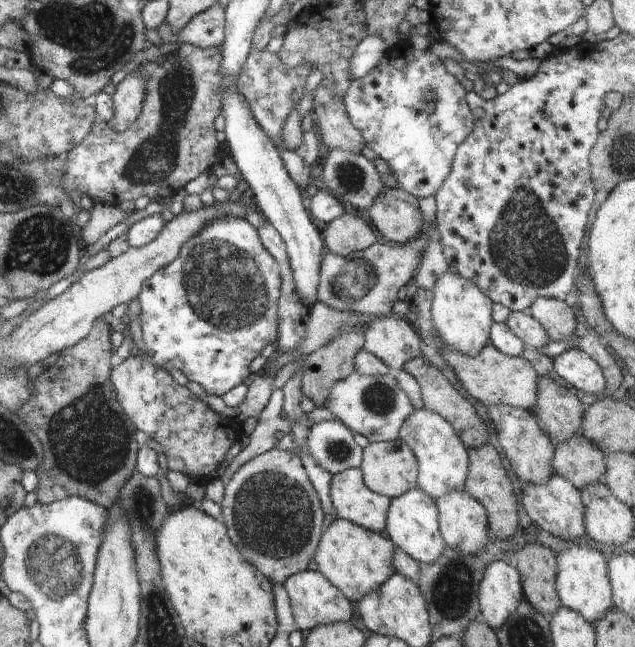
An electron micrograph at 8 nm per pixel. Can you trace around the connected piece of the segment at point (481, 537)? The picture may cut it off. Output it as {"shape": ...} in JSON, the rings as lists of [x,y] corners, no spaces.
{"shape":[[[453,491],[435,500],[440,533],[445,546],[458,552],[476,556],[491,540],[492,535],[487,526],[487,515],[482,504],[479,504],[468,492]]]}

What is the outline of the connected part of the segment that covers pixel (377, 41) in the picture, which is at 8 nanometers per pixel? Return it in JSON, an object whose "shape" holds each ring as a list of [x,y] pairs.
{"shape":[[[367,34],[358,44],[350,60],[350,70],[354,80],[366,76],[385,55],[388,44],[378,34]]]}

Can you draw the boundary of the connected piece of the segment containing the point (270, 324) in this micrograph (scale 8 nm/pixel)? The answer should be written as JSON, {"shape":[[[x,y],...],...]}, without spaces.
{"shape":[[[228,216],[215,219],[208,224],[197,236],[194,236],[189,242],[182,246],[178,258],[165,268],[158,270],[143,285],[140,295],[137,297],[142,313],[138,319],[142,325],[142,334],[144,335],[144,352],[142,358],[152,364],[155,368],[163,368],[163,366],[172,366],[176,370],[184,373],[184,377],[189,382],[200,384],[208,395],[216,395],[222,397],[232,388],[239,386],[241,383],[249,382],[253,377],[249,370],[249,366],[260,354],[262,349],[268,344],[276,344],[278,340],[278,299],[281,291],[280,268],[277,260],[264,248],[260,240],[257,228],[251,226],[246,219]]]}

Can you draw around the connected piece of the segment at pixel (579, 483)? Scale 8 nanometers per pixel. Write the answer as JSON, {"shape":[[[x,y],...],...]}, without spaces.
{"shape":[[[581,433],[555,447],[551,464],[554,474],[568,480],[578,490],[603,480],[605,474],[605,455]]]}

